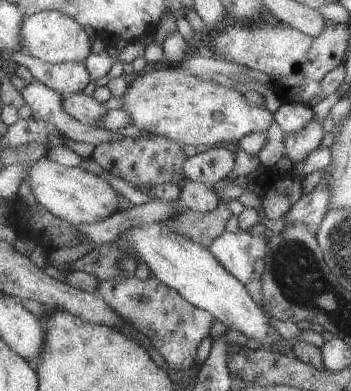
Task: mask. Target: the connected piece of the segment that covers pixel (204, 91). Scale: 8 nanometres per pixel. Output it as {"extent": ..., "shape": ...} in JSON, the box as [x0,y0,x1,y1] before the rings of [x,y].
{"extent":[124,64,274,146],"shape":[[[175,64],[167,69],[146,70],[131,76],[130,89],[124,99],[124,111],[134,119],[138,129],[154,136],[166,136],[188,145],[216,146],[216,143],[238,143],[240,139],[256,133],[267,132],[274,125],[274,113],[263,107],[254,107],[245,94],[222,86],[221,83],[202,81]]]}

